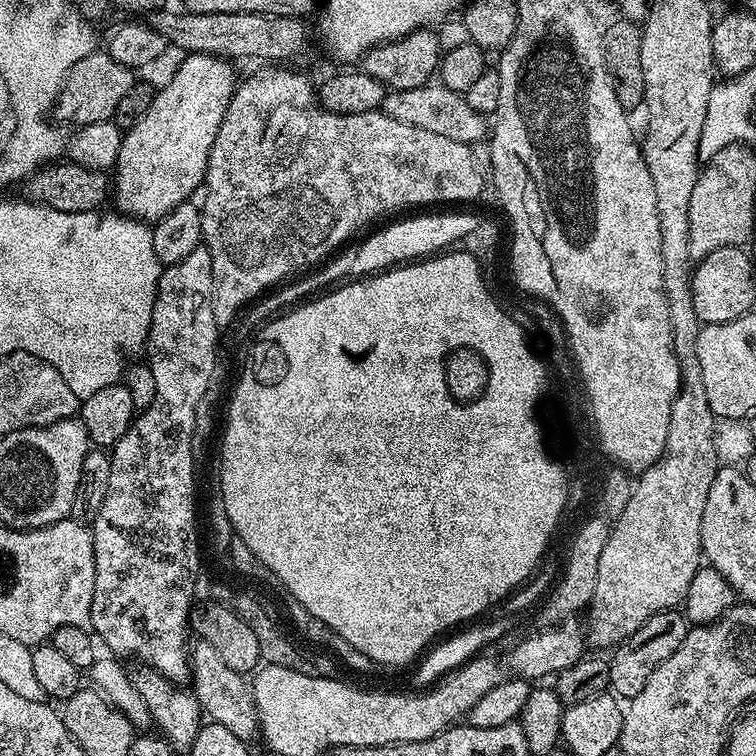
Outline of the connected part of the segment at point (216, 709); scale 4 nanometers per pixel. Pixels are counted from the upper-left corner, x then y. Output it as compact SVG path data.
M197 639L190 648L190 688L196 693L196 701L200 703L203 715L211 723L226 726L226 730L230 730L230 734L238 734L238 738L245 742L252 742L255 737L257 739L260 723L257 720L256 701L249 681L241 673L230 670L230 666L226 666L226 662L222 662L218 650L214 650L214 646L210 646L210 642L205 640Z

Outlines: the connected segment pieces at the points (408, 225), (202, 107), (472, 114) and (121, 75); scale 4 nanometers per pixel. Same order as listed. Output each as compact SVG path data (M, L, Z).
M440 210L436 214L440 220L419 220L416 214L409 215L408 220L396 218L385 228L377 230L373 236L368 236L356 248L356 253L352 250L344 250L344 260L340 260L340 279L344 282L344 272L358 272L362 278L367 278L373 274L379 274L401 262L416 262L419 257L416 252L424 253L425 257L431 257L428 248L440 250L436 244L444 246L444 240L456 240L456 236L464 236L468 228L476 228L476 220L468 220L471 211L460 210L459 212L449 212L452 210Z
M201 52L185 55L183 59L180 69L169 78L168 85L157 91L150 110L146 110L146 114L142 114L142 118L138 118L138 122L124 132L122 146L118 150L114 169L115 211L141 222L161 220L170 214L170 210L188 201L191 191L203 184L218 126L222 126L226 106L238 83L238 75L228 65L231 63L227 59Z
M429 82L414 90L389 91L380 103L379 111L384 112L394 122L406 122L406 126L418 126L418 130L431 130L434 134L443 134L445 138L454 138L454 142L462 142L476 146L480 139L490 132L489 121L478 110L470 107L463 94L454 90L446 90L439 82Z
M93 50L64 79L54 105L55 119L65 120L71 126L112 120L114 106L118 106L118 101L126 95L126 90L130 90L133 83L133 69L122 66L122 62L114 62L114 58L106 50Z

